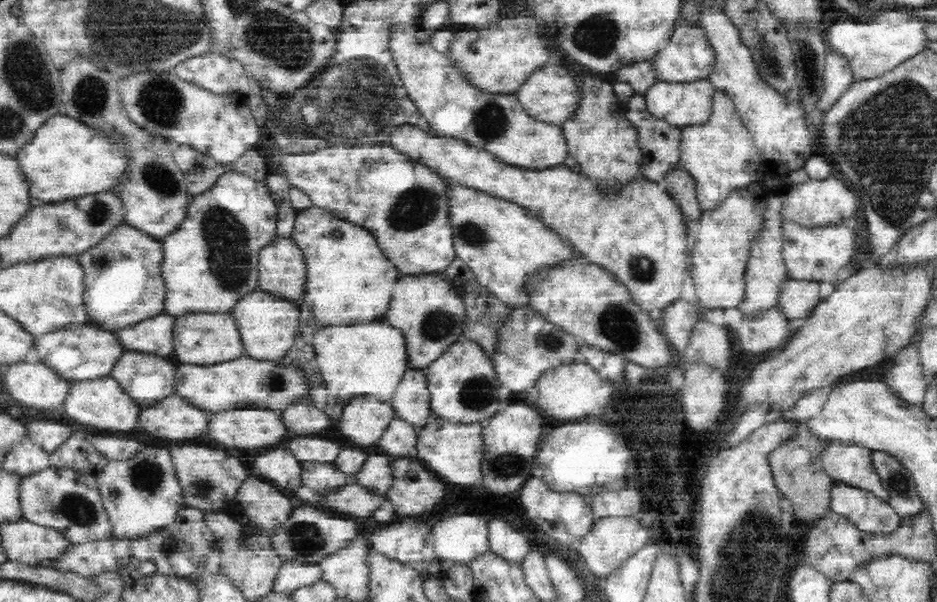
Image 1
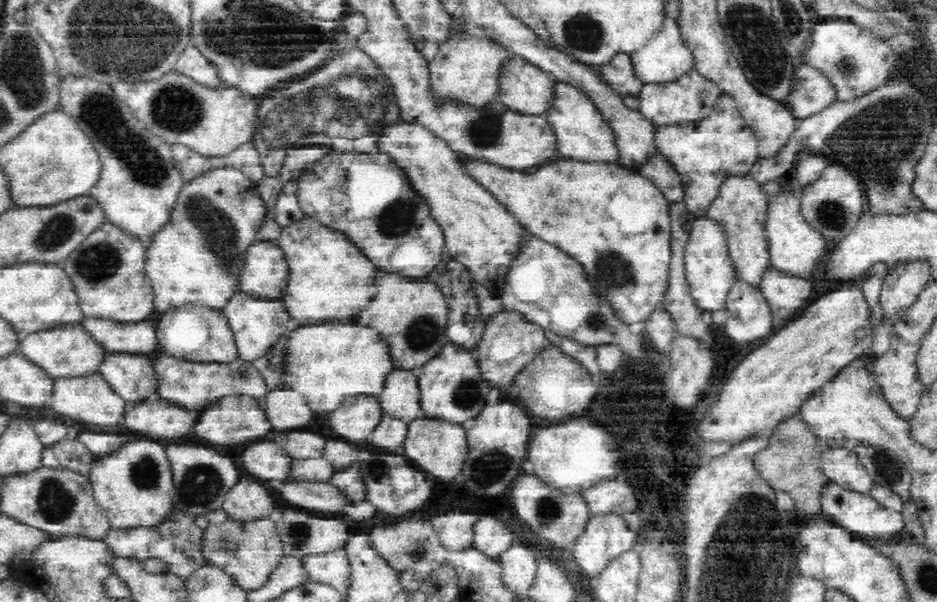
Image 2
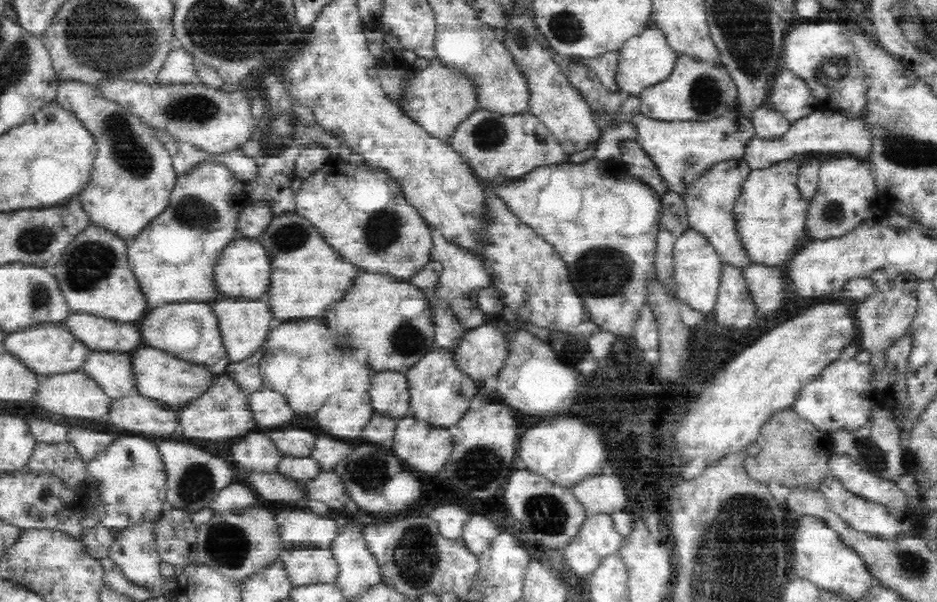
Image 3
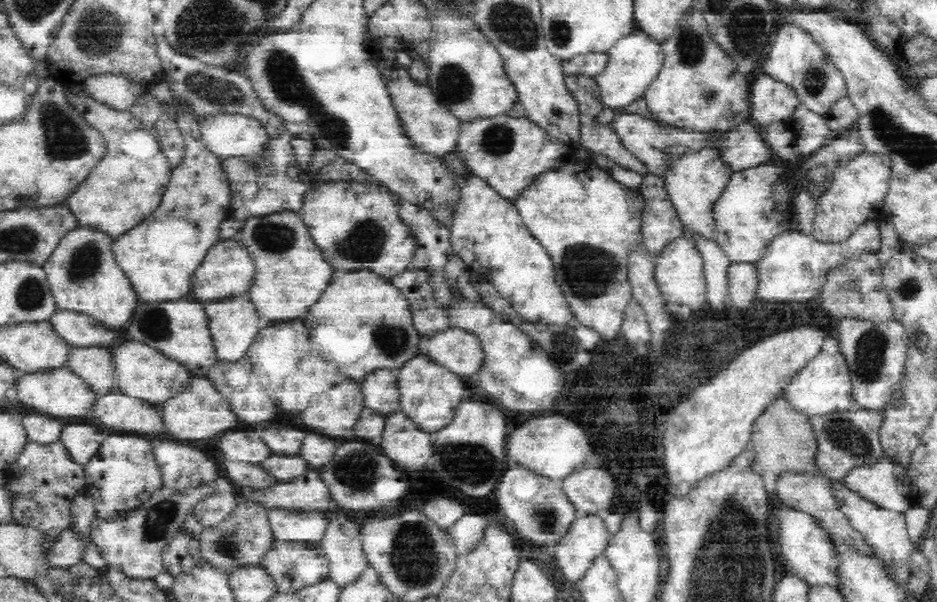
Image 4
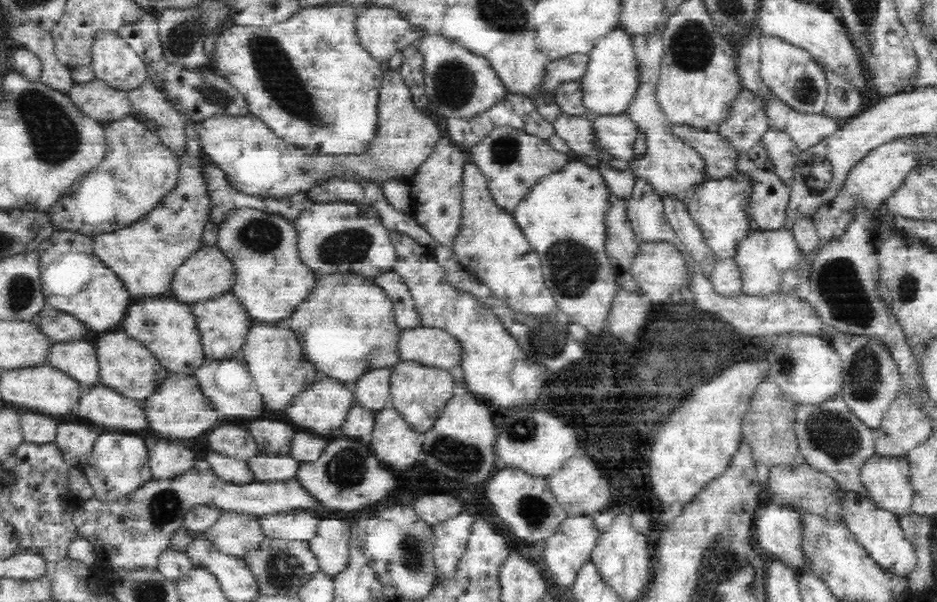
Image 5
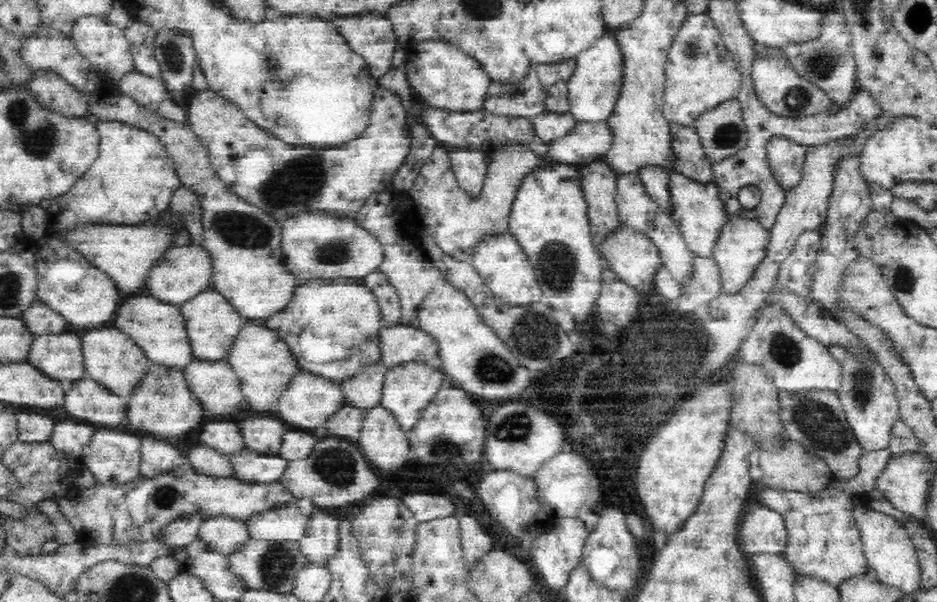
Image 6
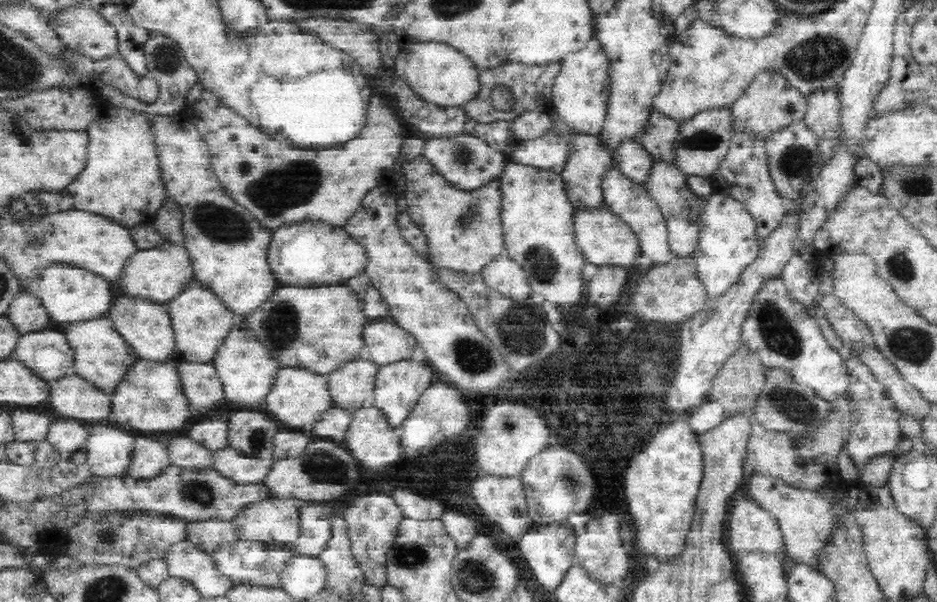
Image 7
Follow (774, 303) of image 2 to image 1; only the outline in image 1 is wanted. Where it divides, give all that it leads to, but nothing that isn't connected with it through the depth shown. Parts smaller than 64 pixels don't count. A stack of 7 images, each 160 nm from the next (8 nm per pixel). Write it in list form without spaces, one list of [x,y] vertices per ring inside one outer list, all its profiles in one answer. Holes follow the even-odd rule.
[[[786,277],[778,285],[776,302],[788,319],[806,318],[821,300],[820,285],[816,281],[803,281]]]

